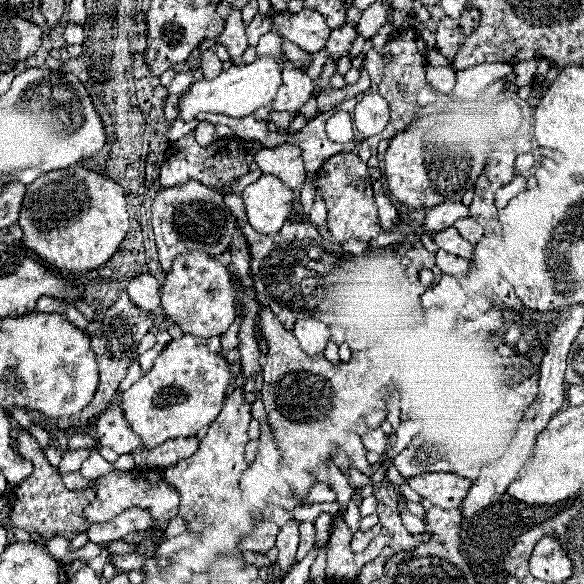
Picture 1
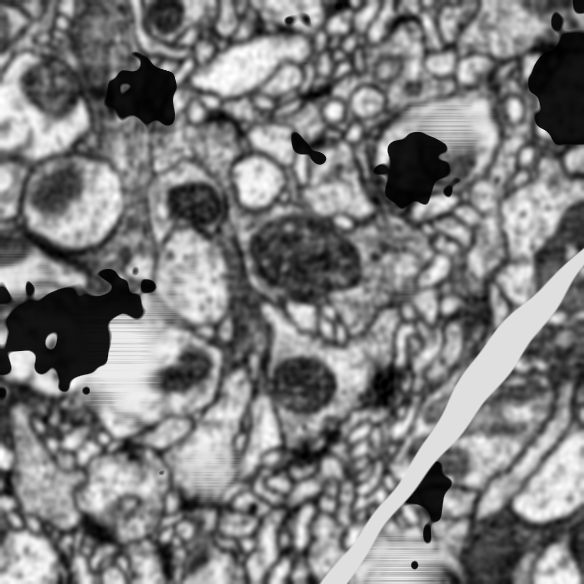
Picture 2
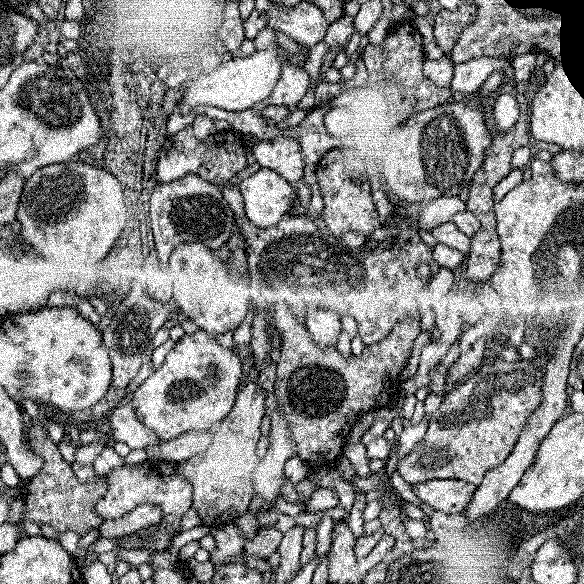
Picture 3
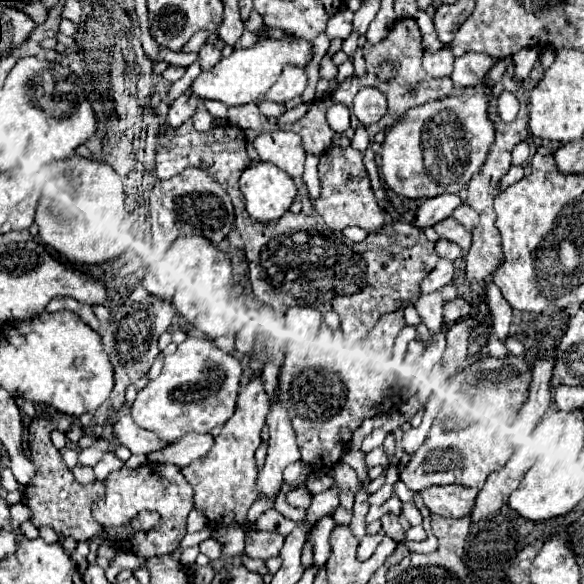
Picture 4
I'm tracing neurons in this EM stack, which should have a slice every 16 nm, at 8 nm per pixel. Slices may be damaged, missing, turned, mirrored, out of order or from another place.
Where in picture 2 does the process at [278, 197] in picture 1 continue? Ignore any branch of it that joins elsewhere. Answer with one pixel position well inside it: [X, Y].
[260, 182]

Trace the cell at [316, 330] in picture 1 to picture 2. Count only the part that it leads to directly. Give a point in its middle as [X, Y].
[305, 315]

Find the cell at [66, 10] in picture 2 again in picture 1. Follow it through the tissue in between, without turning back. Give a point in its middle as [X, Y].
[77, 10]

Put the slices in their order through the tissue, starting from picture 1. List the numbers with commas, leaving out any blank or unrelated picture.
1, 3, 4, 2

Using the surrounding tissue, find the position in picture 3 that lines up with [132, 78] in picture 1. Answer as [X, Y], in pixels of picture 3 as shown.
[129, 73]

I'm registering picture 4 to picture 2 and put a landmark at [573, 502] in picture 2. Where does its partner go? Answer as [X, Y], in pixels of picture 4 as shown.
[571, 496]

